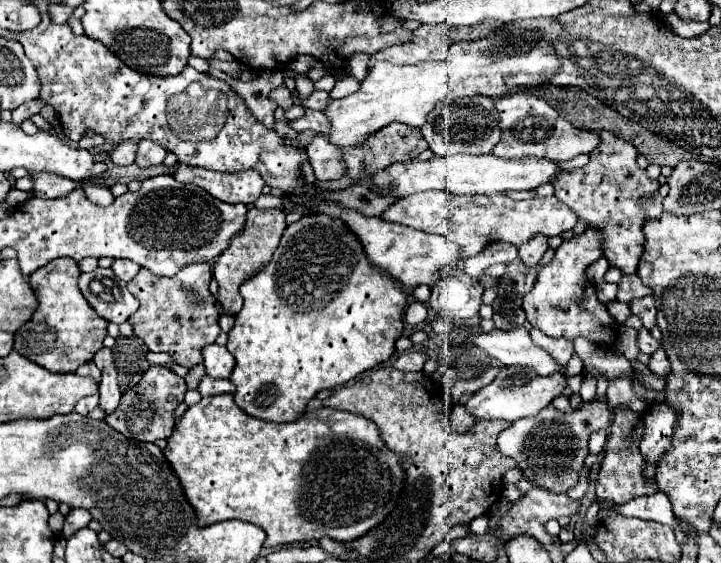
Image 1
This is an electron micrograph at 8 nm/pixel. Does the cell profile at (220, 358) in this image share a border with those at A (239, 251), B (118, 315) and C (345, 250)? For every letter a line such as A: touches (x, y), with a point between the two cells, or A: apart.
A: apart
B: apart
C: touches (234, 360)

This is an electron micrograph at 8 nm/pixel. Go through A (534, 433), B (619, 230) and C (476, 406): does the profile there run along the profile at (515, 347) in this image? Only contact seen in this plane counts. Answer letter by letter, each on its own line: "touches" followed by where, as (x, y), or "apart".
A: apart
B: apart
C: touches (535, 370)

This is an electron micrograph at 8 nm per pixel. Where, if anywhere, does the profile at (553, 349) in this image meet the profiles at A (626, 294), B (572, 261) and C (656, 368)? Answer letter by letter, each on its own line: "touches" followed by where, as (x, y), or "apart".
A: apart
B: touches (551, 336)
C: apart

